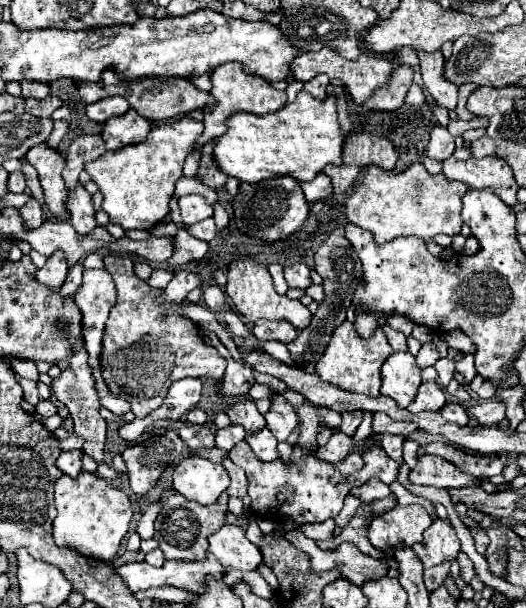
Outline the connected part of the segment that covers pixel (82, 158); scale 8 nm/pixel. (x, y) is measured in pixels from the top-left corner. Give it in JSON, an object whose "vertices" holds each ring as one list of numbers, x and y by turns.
{"vertices":[[81,135,67,149,67,165,63,169,63,179,67,189,73,189,79,181,79,173,87,161,95,161,105,153,105,141,99,135]]}

